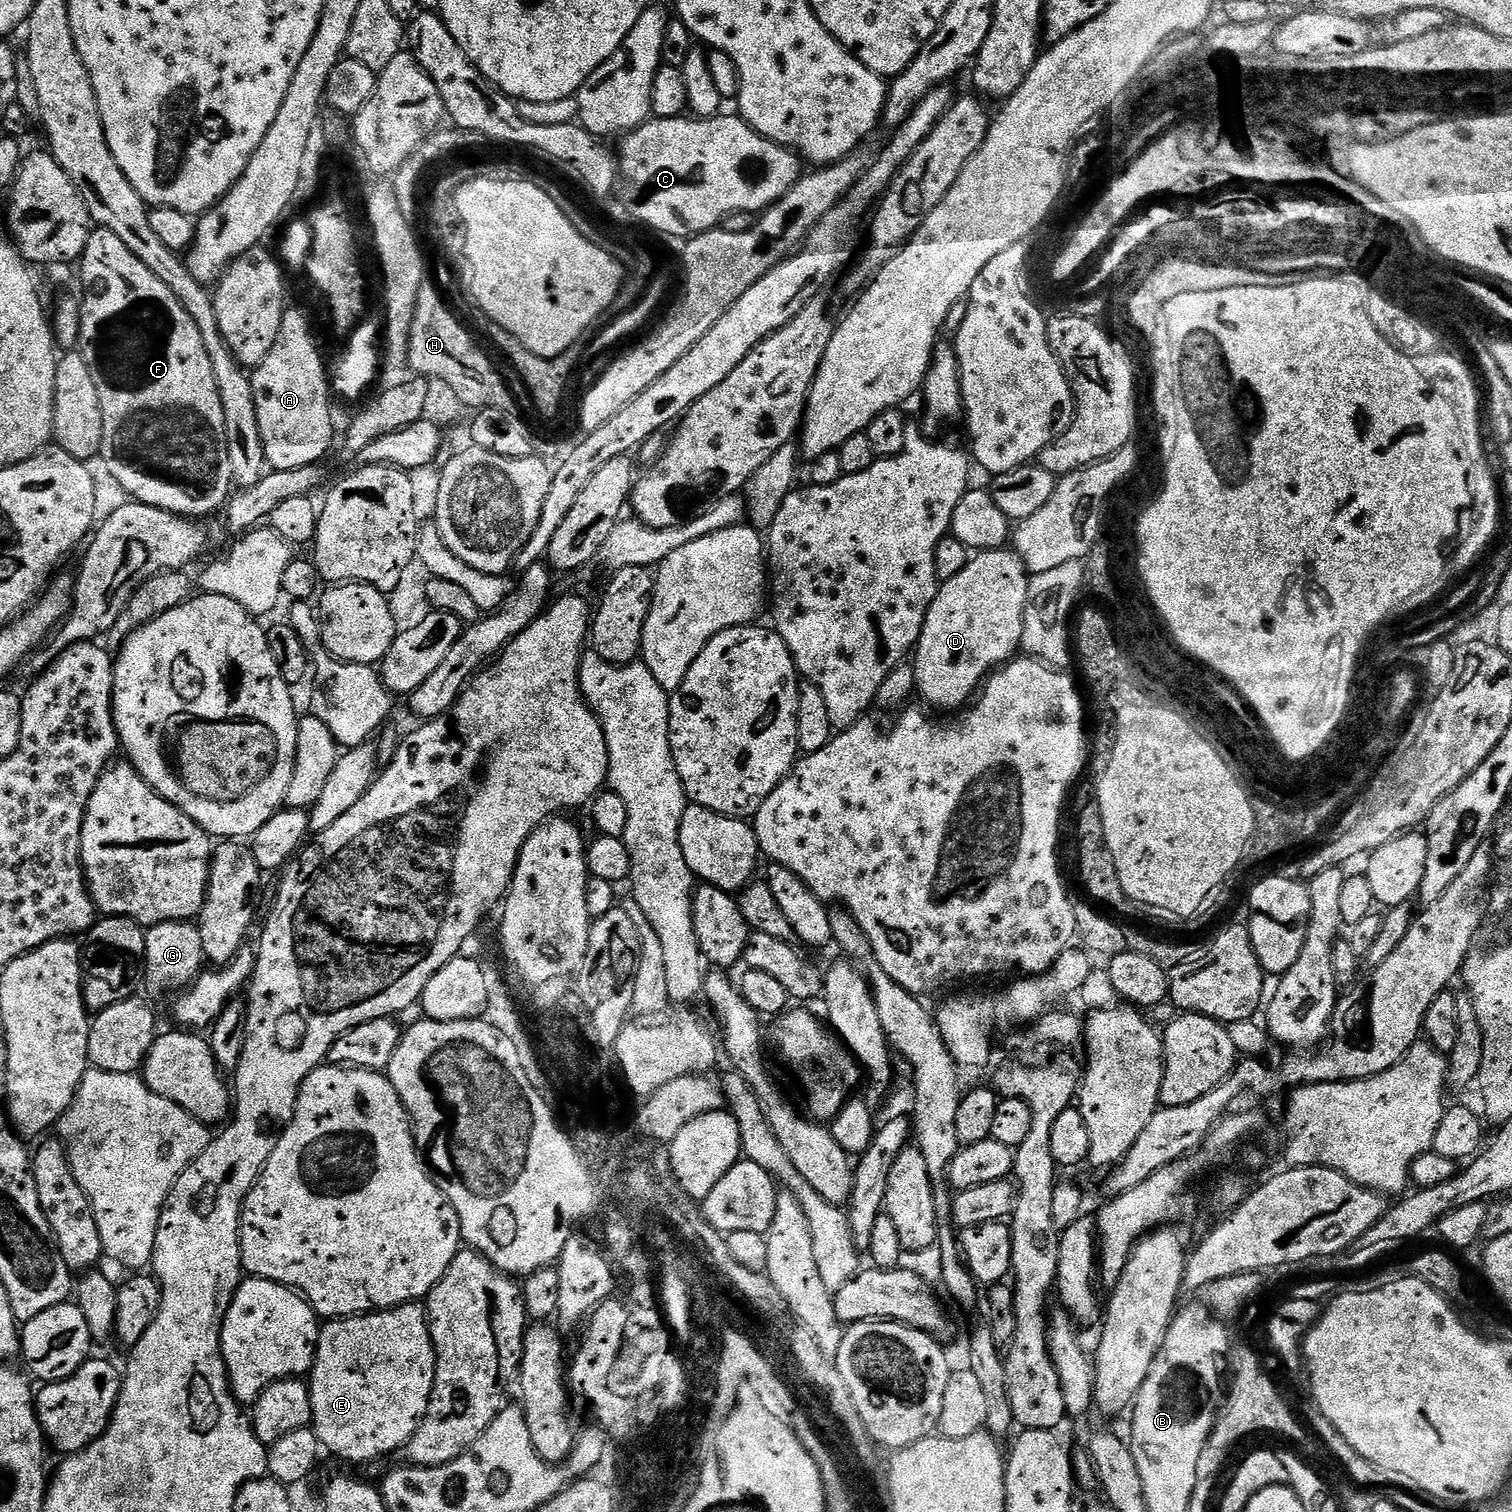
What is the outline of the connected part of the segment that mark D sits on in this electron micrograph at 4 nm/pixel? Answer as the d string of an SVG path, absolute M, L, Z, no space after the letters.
M997 550L975 553L962 574L954 574L954 578L937 587L936 597L926 614L920 640L914 649L916 691L929 709L941 708L944 714L963 709L977 695L984 681L1021 651L1029 579L1029 573L1024 571L1024 564L1015 552Z

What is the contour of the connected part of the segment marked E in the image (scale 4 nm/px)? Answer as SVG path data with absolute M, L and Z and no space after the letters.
M419 1303L329 1320L320 1329L310 1373L311 1427L327 1451L329 1448L338 1459L349 1460L352 1464L388 1456L399 1448L401 1451L424 1420L435 1377L436 1351L428 1329L428 1314Z

